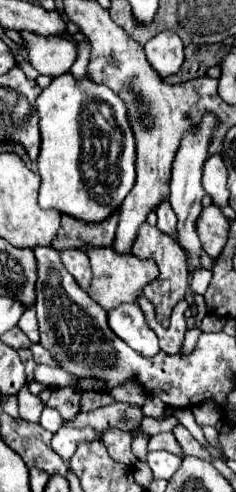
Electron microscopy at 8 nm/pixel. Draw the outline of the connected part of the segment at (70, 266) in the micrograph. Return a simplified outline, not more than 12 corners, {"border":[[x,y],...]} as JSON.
{"border":[[67,248],[61,252],[65,268],[77,284],[87,290],[91,266],[85,250]]}

